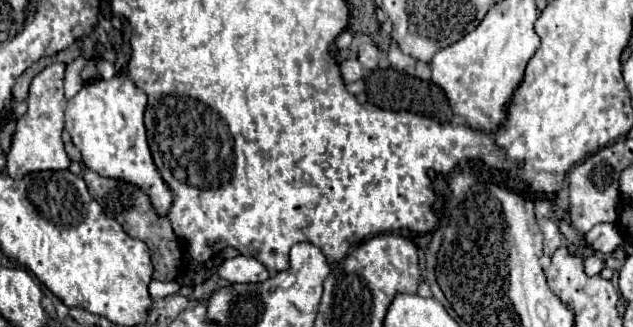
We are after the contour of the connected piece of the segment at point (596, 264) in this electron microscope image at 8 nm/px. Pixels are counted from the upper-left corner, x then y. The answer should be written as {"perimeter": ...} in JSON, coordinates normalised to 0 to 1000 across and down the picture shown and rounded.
{"perimeter":[[[932,783],[932,789],[923,795],[923,826],[926,826],[926,838],[932,838],[932,844],[948,838],[951,820],[954,820],[954,801],[951,801],[945,783]]]}

